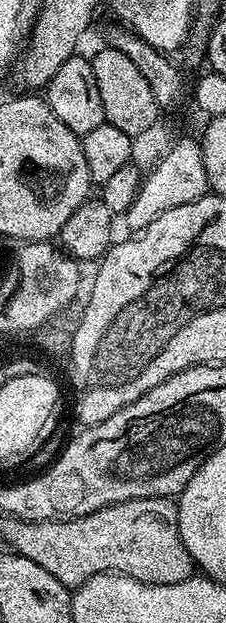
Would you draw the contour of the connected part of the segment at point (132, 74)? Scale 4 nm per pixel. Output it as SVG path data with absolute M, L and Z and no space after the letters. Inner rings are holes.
M104 44L96 55L91 55L90 61L94 80L98 80L98 93L102 96L105 123L126 132L134 140L139 139L139 134L146 133L162 114L160 105L154 100L154 92L150 92L150 84L146 84L146 76L138 72L126 52L118 52L110 44Z

